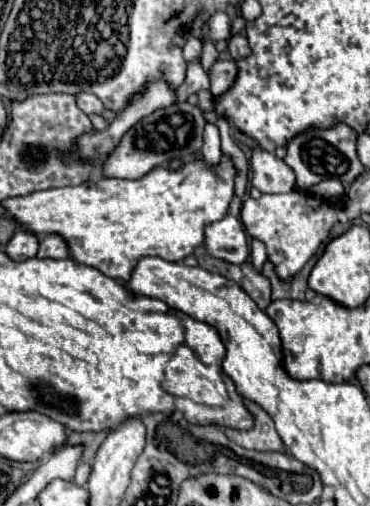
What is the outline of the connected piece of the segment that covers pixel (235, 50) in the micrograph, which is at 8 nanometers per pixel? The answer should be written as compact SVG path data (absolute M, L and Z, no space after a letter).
M234 35L234 37L230 39L228 51L230 51L230 55L232 55L234 61L240 61L240 59L246 59L246 57L252 55L250 45L248 45L248 41L246 41L244 35Z

